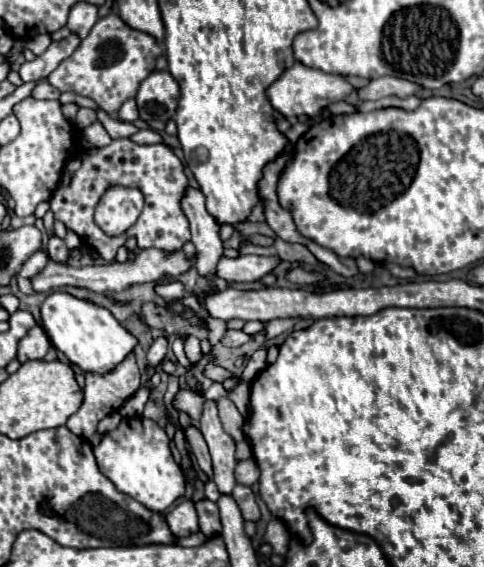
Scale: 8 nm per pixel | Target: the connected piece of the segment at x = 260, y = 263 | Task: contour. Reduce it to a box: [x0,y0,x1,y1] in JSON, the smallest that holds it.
[215,256,279,282]

